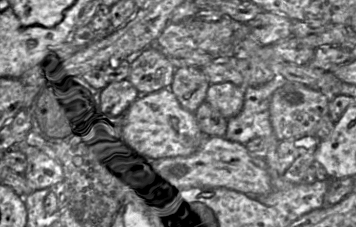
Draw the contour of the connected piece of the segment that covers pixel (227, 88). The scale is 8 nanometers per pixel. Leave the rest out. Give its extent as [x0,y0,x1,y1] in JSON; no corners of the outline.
[206,82,244,119]

